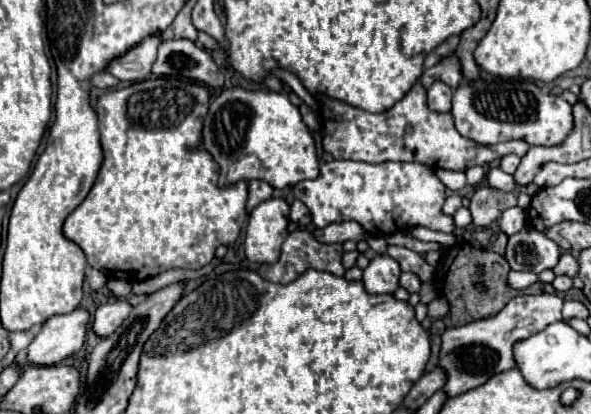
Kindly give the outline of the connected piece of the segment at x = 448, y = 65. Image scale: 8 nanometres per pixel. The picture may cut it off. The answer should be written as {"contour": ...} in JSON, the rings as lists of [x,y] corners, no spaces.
{"contour":[[[449,56],[449,58],[443,58],[437,66],[433,68],[427,68],[419,82],[425,86],[425,90],[435,82],[445,82],[447,86],[459,86],[463,82],[463,76],[461,76],[461,70],[459,70],[459,62],[455,56]]]}

